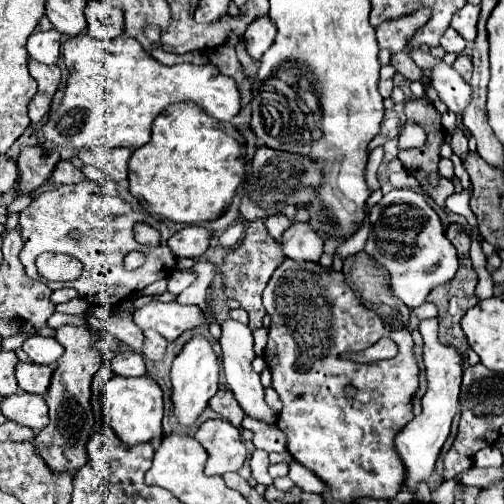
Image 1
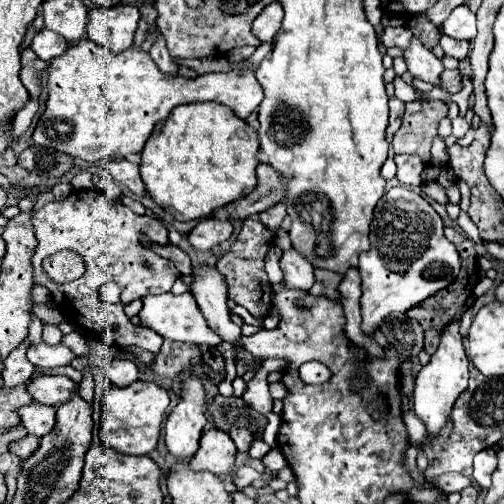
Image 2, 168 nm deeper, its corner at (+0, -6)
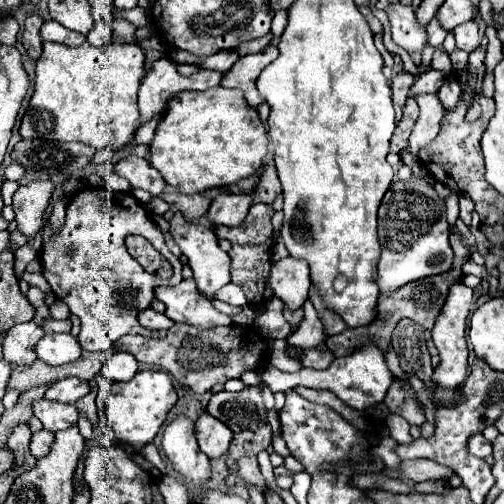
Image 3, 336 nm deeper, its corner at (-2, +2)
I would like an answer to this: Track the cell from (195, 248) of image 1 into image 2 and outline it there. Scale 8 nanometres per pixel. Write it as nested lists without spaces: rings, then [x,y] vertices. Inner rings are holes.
[[[215,102],[175,106],[159,132],[151,132],[141,152],[141,180],[145,192],[173,218],[181,222],[201,220],[187,238],[195,250],[211,250],[229,240],[233,226],[227,220],[215,220],[209,216],[213,210],[227,206],[255,188],[255,168],[259,164],[255,158],[257,150],[257,132],[227,106]]]

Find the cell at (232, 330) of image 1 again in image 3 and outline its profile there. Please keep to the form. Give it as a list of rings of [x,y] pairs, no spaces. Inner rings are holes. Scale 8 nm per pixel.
[[[175,212],[173,218],[169,220],[169,224],[171,224],[171,228],[169,228],[171,238],[181,248],[181,252],[189,258],[189,266],[193,270],[193,276],[195,276],[195,282],[197,282],[199,290],[205,296],[213,298],[213,294],[221,286],[231,282],[231,276],[229,276],[229,254],[219,248],[217,236],[215,236],[215,232],[211,228],[207,228],[207,226],[203,226],[199,222],[189,222],[181,212]]]

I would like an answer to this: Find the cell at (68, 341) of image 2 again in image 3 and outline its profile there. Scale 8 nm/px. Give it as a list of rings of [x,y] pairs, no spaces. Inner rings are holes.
[[[47,320],[43,326],[45,334],[55,334],[55,332],[69,332],[71,330],[71,320]]]

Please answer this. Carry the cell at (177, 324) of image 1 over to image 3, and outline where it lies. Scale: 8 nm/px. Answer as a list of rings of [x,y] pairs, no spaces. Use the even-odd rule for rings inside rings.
[[[183,280],[177,286],[159,286],[155,288],[157,300],[165,302],[167,316],[173,322],[195,324],[201,328],[229,326],[231,318],[223,312],[217,312],[211,300],[205,300],[201,292],[197,292],[195,280]]]

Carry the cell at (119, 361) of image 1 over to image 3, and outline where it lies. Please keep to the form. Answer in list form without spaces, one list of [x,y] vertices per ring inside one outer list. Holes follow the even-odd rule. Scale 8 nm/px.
[[[117,352],[103,364],[101,372],[109,382],[129,382],[139,368],[135,356],[129,356],[129,352]]]

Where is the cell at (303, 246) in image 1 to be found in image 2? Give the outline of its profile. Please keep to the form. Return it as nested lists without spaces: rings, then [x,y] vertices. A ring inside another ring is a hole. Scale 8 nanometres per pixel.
[[[289,248],[283,252],[281,258],[281,270],[283,270],[283,282],[289,288],[301,288],[301,290],[309,290],[315,282],[313,276],[313,264],[301,254],[295,252],[295,248]]]

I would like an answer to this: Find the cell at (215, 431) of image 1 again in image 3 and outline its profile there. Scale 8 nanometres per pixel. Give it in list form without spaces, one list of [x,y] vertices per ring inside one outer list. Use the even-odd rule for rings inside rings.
[[[203,412],[195,420],[195,436],[197,436],[201,452],[205,452],[209,458],[221,458],[229,450],[233,432],[227,424]]]

